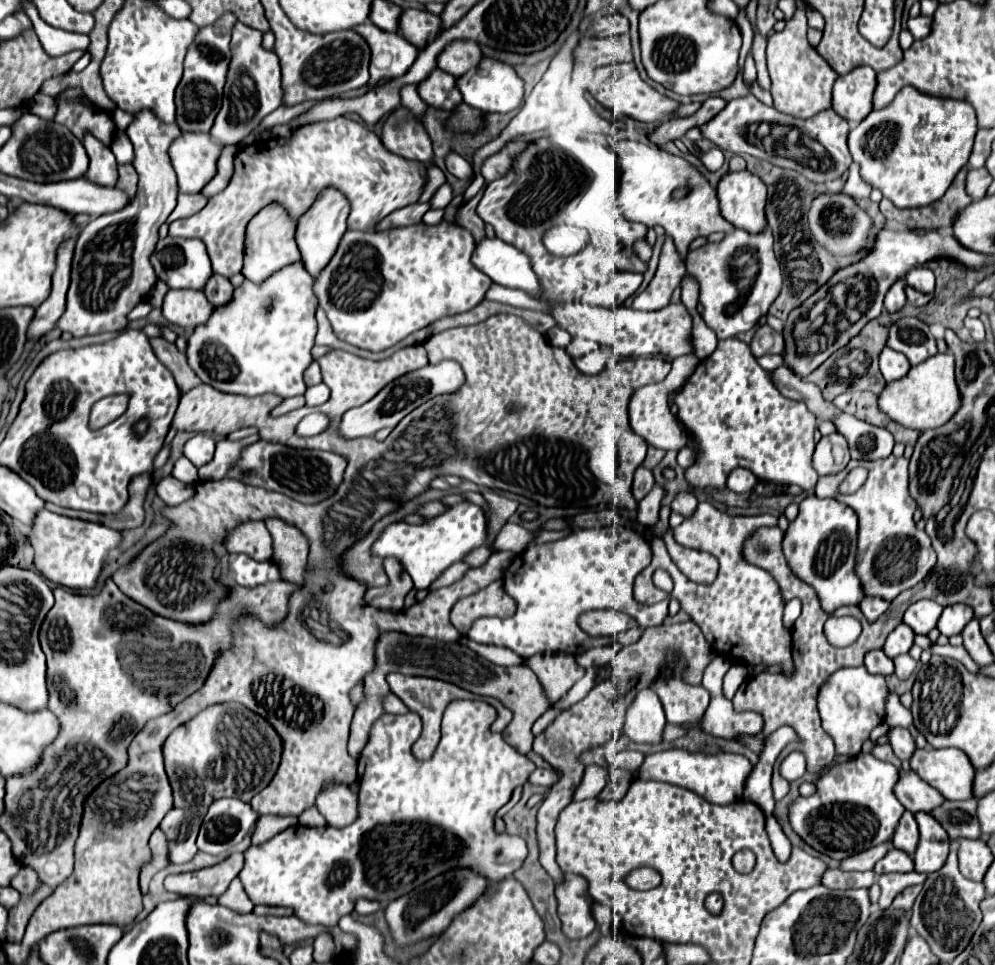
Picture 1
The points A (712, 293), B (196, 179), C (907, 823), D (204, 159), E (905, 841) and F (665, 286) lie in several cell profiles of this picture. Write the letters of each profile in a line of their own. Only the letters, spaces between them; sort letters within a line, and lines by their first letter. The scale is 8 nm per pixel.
A
B D
C E
F

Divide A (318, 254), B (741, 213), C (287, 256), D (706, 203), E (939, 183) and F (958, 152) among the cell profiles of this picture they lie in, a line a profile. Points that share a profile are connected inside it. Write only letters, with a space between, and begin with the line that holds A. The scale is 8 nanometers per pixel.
A
B
C
D
E F

